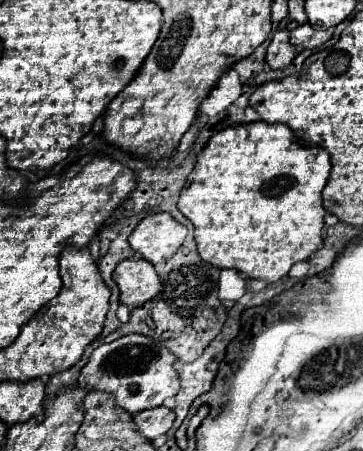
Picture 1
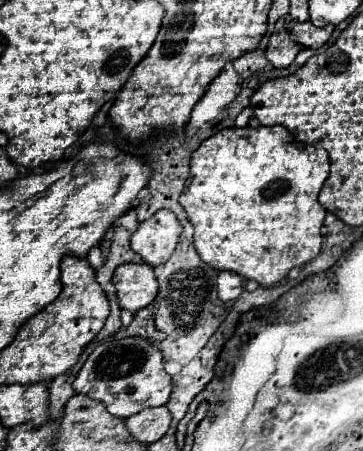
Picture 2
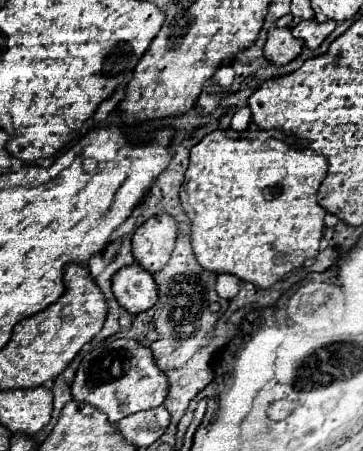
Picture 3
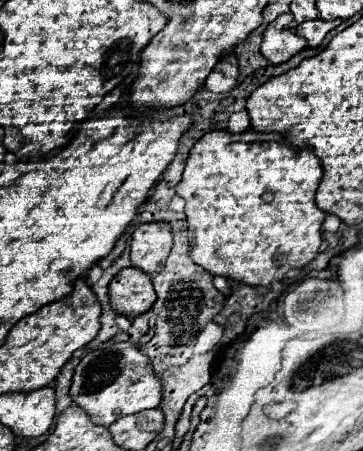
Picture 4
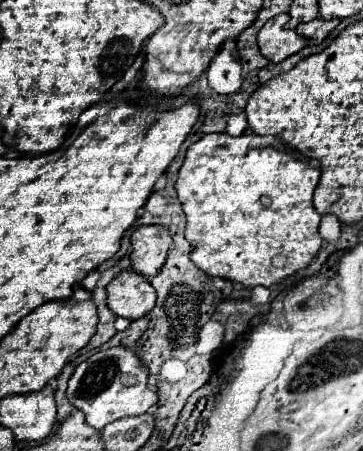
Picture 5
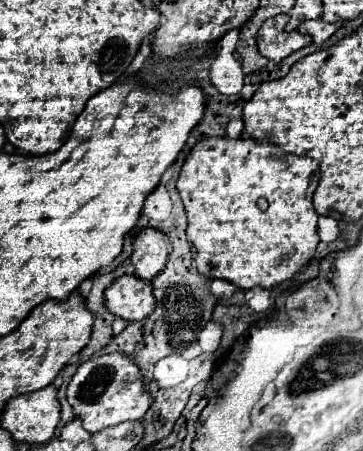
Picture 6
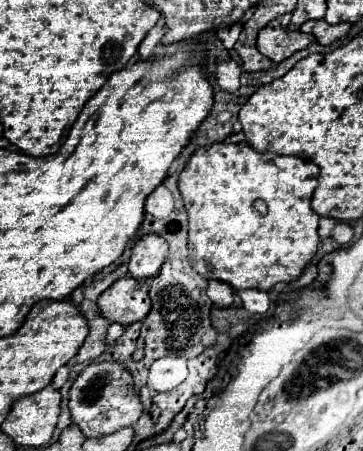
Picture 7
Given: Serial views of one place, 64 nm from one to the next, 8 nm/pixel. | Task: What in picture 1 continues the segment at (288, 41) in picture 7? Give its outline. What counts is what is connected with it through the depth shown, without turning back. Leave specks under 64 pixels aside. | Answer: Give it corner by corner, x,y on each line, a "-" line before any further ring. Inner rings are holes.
272,40
266,52
266,62
270,64
272,70
282,70
286,66
290,66
290,62
296,56
296,48
292,48
290,42
278,42

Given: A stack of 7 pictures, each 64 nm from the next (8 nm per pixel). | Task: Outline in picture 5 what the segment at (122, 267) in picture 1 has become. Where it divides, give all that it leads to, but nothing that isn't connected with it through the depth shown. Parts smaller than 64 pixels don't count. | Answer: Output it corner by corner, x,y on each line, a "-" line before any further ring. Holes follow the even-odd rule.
120,272
106,288
108,306
116,316
136,320
146,316
156,302
156,290
138,272

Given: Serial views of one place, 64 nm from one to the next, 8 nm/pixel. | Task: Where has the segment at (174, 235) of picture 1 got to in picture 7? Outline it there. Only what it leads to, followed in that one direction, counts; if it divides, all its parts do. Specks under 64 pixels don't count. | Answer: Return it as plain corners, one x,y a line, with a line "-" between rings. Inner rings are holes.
146,234
132,246
128,270
134,278
154,278
168,256
168,242
158,234

